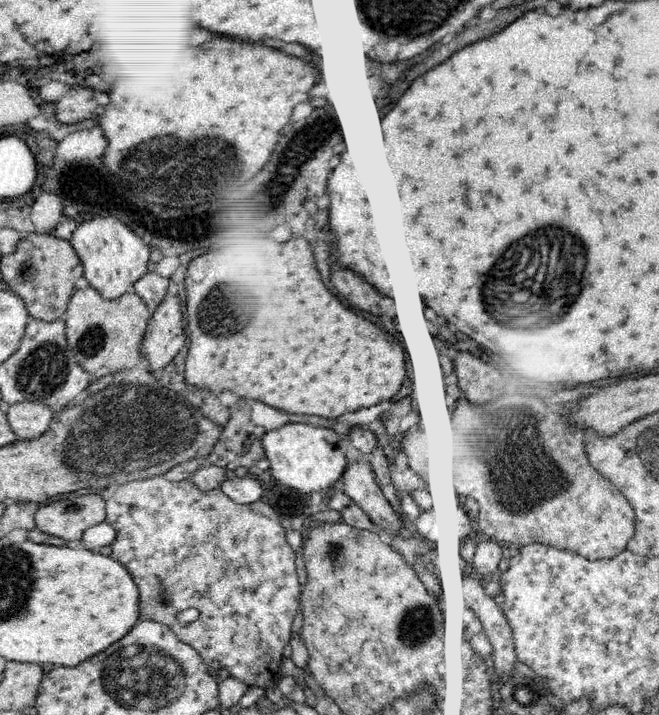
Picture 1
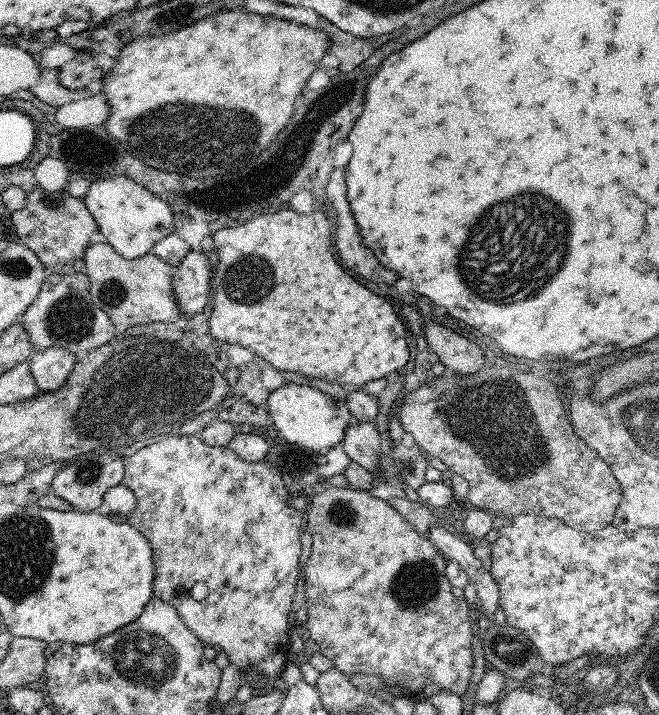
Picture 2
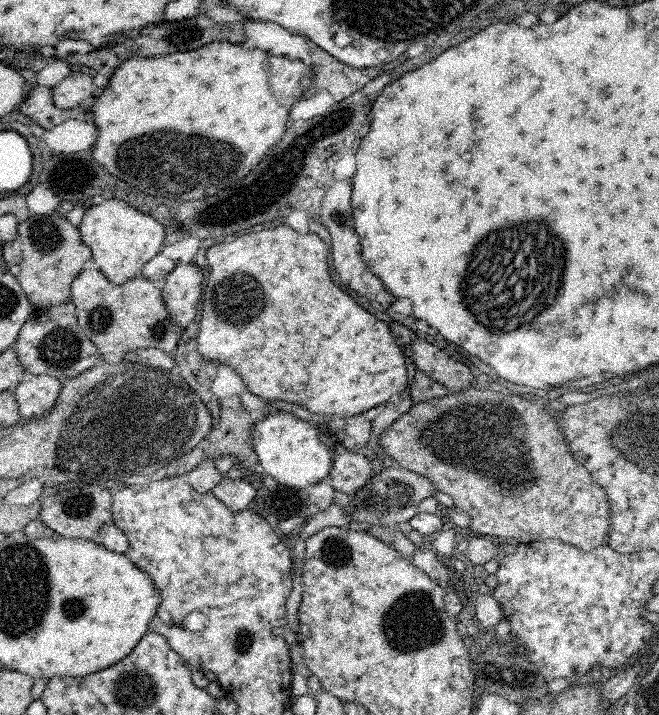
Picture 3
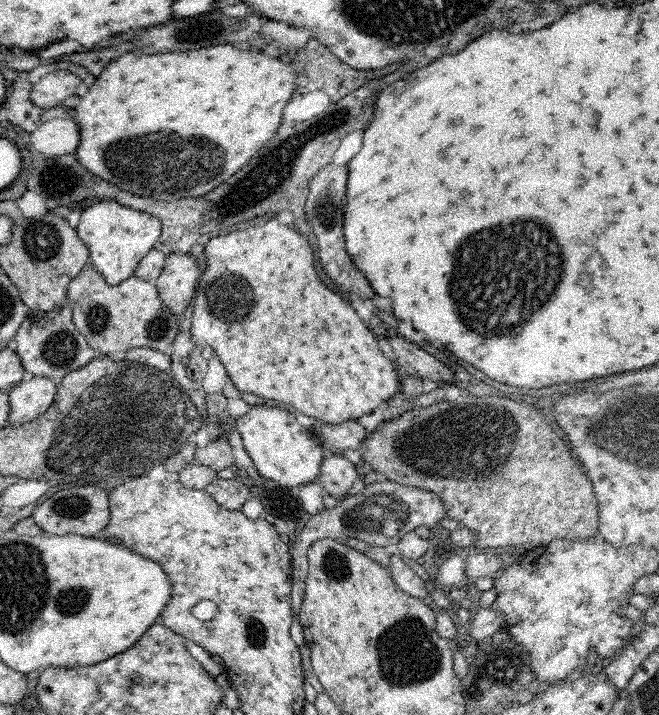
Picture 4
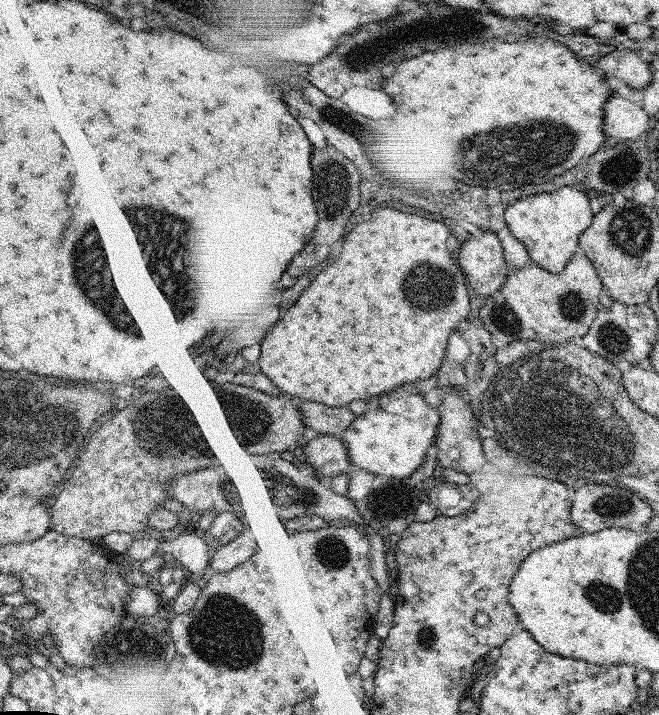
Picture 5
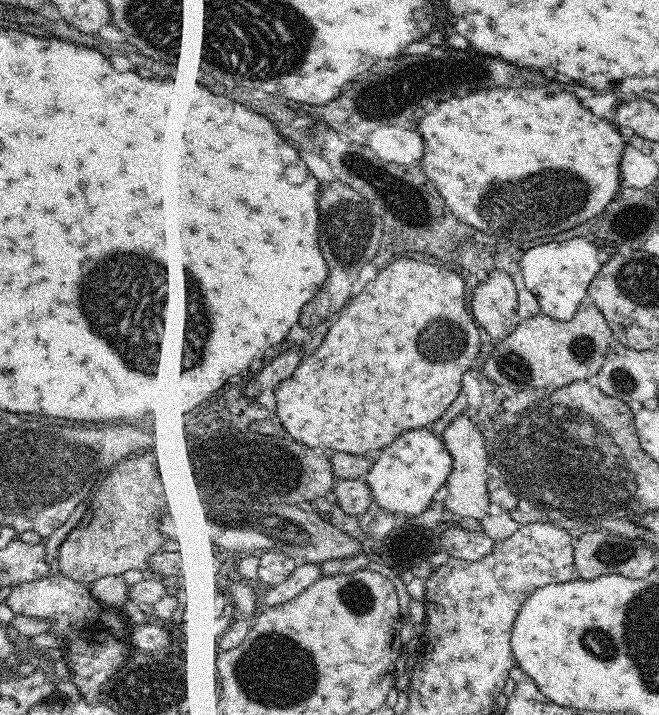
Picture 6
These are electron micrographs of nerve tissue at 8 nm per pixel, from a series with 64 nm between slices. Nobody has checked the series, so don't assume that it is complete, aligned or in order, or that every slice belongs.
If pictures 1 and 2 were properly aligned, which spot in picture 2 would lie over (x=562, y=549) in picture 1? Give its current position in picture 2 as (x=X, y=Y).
(x=554, y=522)

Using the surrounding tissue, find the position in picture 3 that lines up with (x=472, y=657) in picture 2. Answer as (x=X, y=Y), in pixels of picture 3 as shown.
(x=475, y=690)

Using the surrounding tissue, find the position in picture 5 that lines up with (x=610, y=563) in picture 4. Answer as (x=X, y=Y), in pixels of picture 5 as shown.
(x=34, y=564)

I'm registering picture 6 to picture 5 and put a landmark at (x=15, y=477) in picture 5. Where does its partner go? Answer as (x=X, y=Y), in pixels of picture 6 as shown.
(x=21, y=521)

